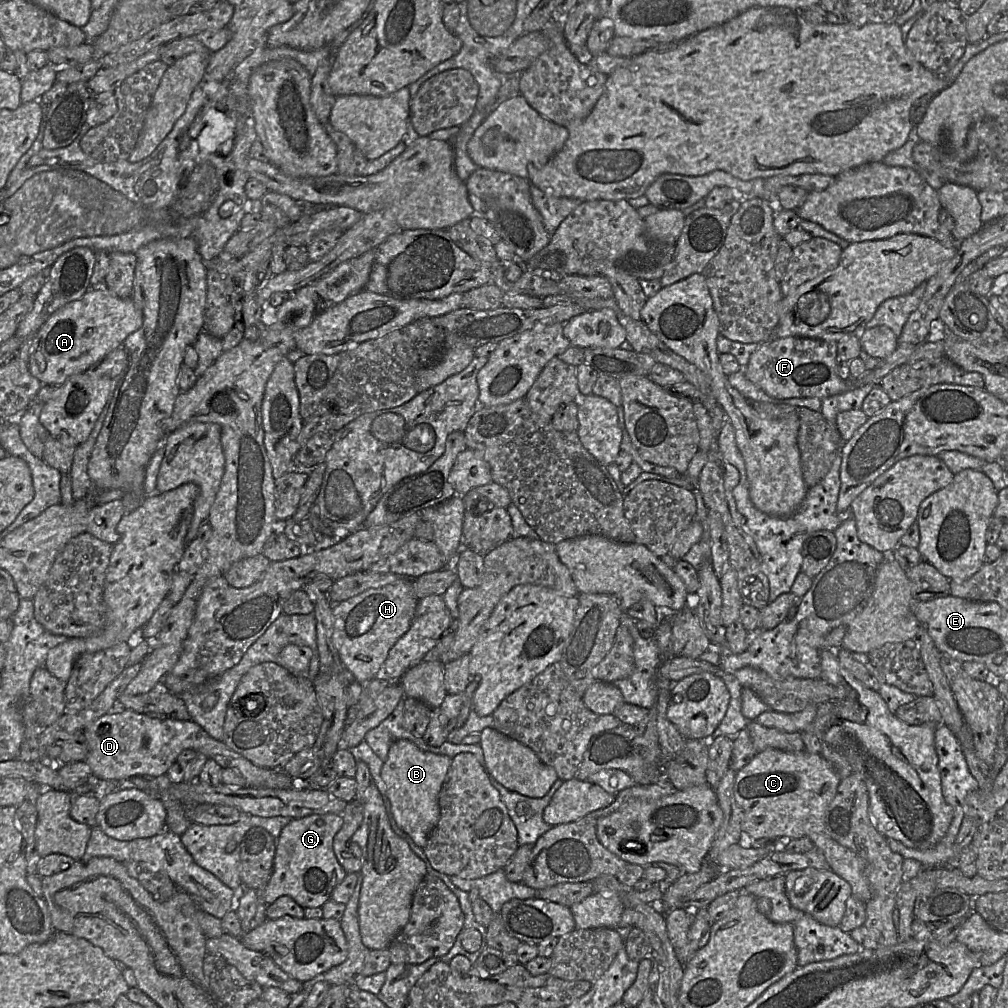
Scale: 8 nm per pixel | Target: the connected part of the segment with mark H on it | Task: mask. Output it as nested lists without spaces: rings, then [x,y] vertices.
[[[401,578],[393,584],[366,590],[355,597],[333,605],[333,646],[343,665],[361,685],[367,684],[377,677],[389,651],[410,628],[419,601],[413,591],[414,580]]]

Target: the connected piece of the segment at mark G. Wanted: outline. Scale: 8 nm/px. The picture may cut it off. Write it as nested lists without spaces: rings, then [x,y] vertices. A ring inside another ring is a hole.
[[[314,814],[292,819],[282,829],[277,839],[273,871],[262,893],[267,905],[281,896],[290,896],[303,908],[322,907],[331,899],[334,888],[347,875],[333,850],[334,837],[343,823],[342,815]]]

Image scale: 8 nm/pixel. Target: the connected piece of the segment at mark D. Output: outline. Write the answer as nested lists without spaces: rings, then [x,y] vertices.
[[[124,710],[123,712],[107,713],[98,718],[83,730],[83,735],[88,743],[88,754],[84,761],[90,767],[91,775],[100,780],[119,781],[133,777],[156,778],[165,775],[170,766],[176,762],[178,755],[182,751],[190,749],[214,760],[223,769],[239,771],[249,788],[291,789],[293,787],[292,777],[287,772],[254,765],[239,753],[229,749],[223,741],[220,742],[210,737],[192,720],[178,721],[156,718]]]

